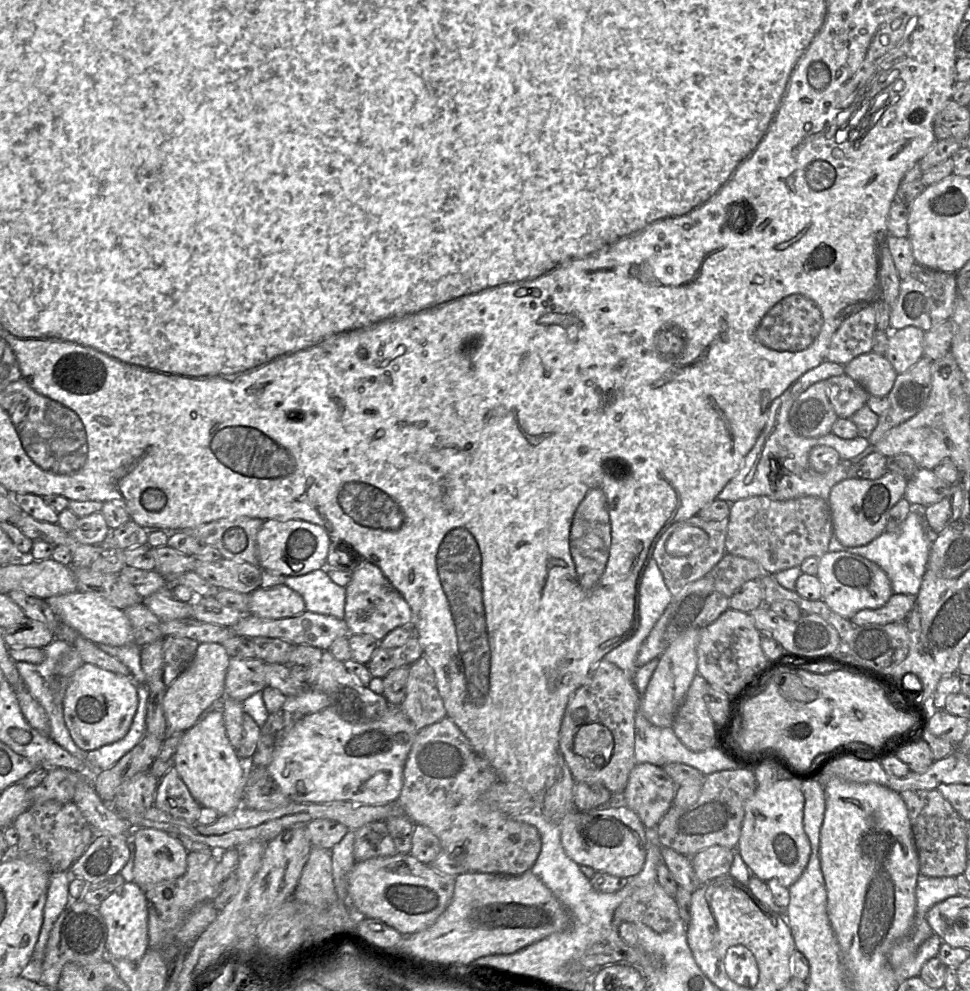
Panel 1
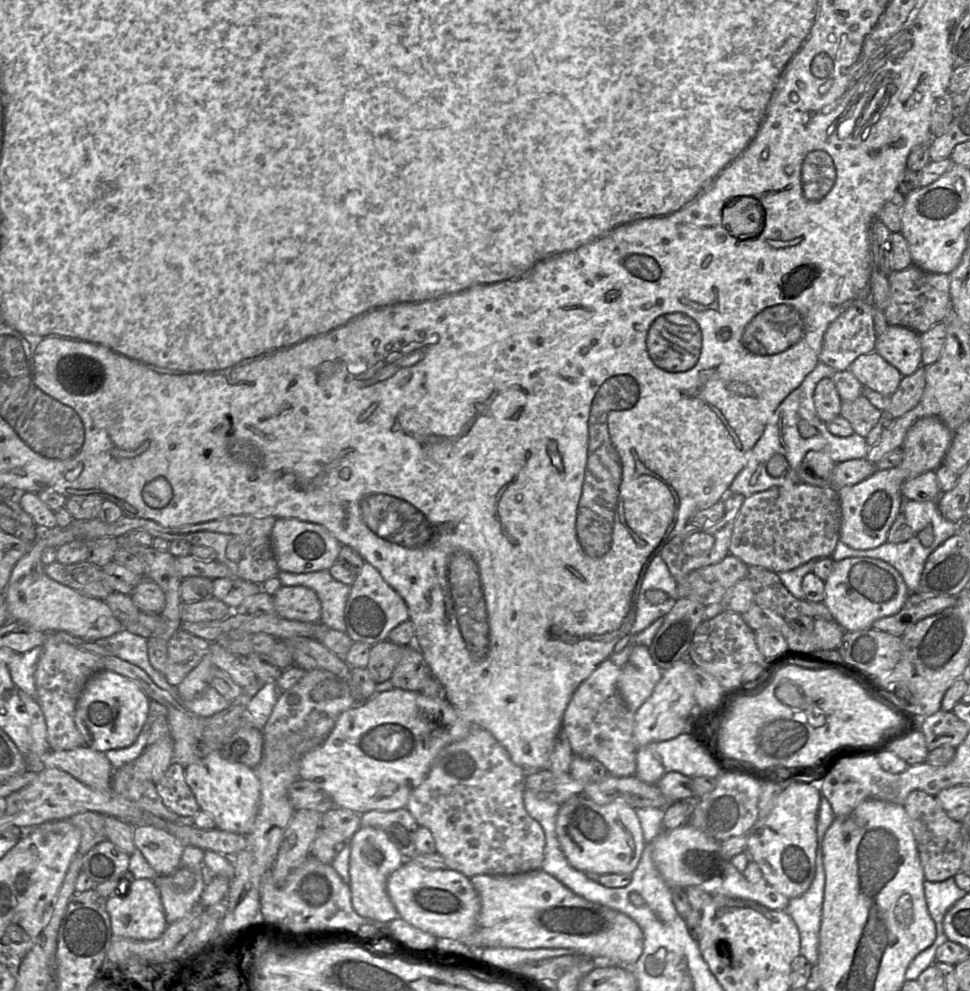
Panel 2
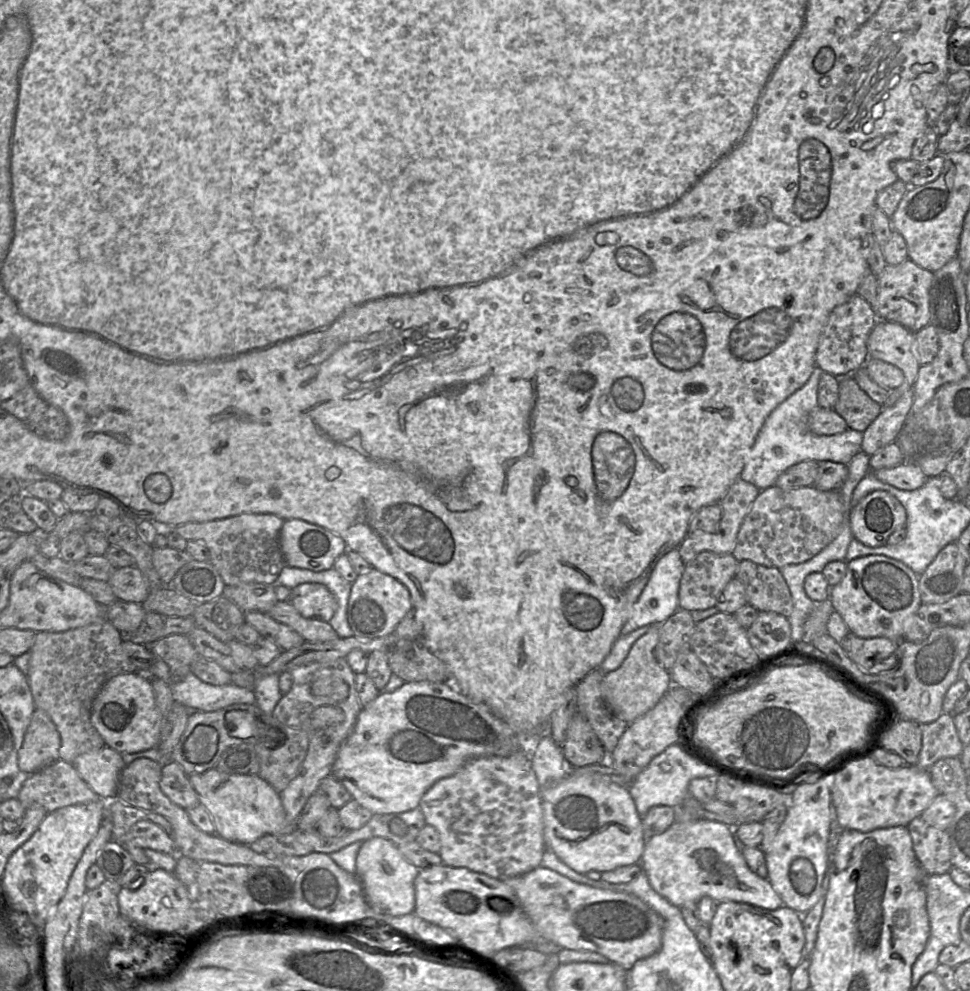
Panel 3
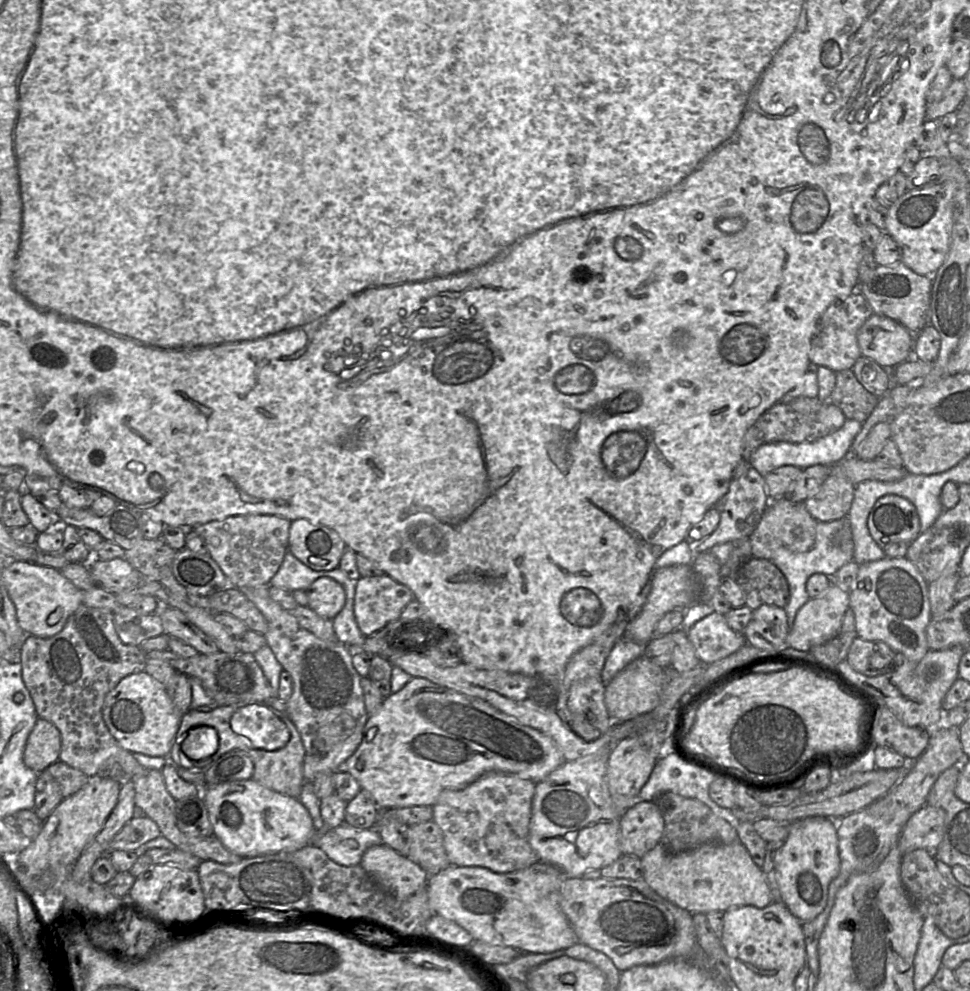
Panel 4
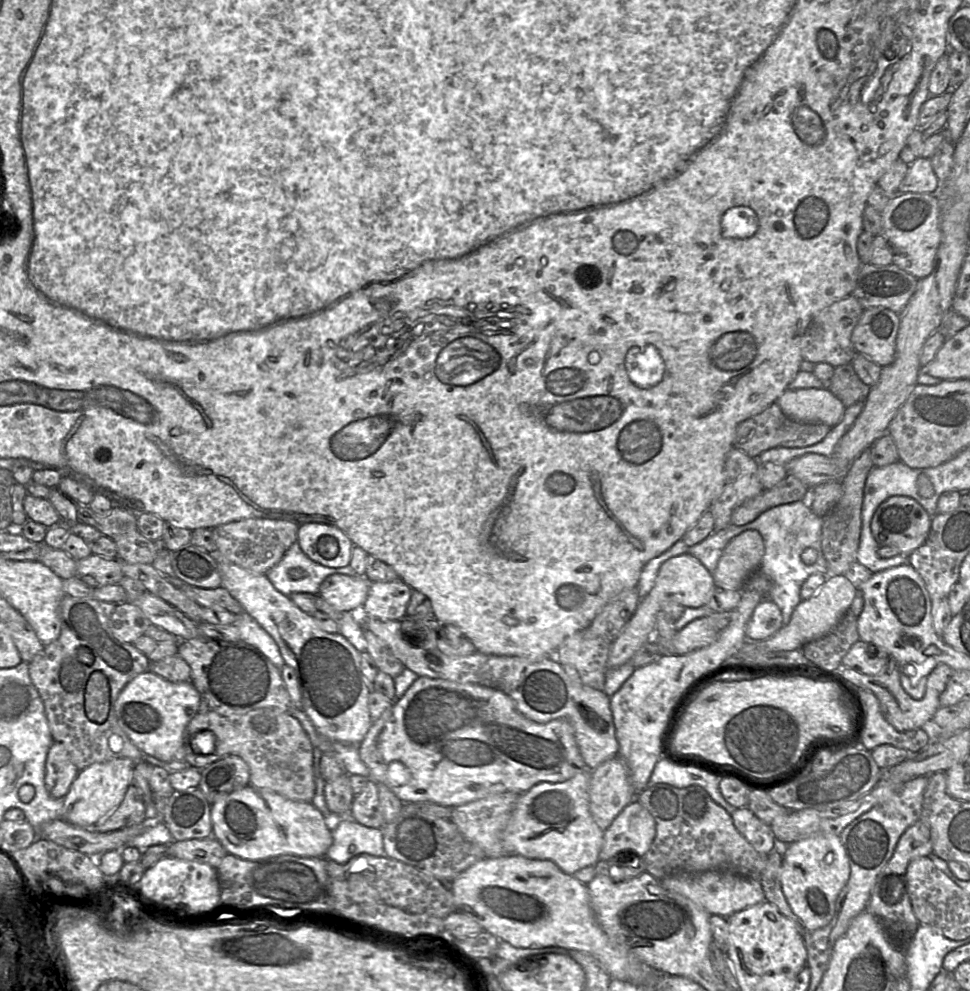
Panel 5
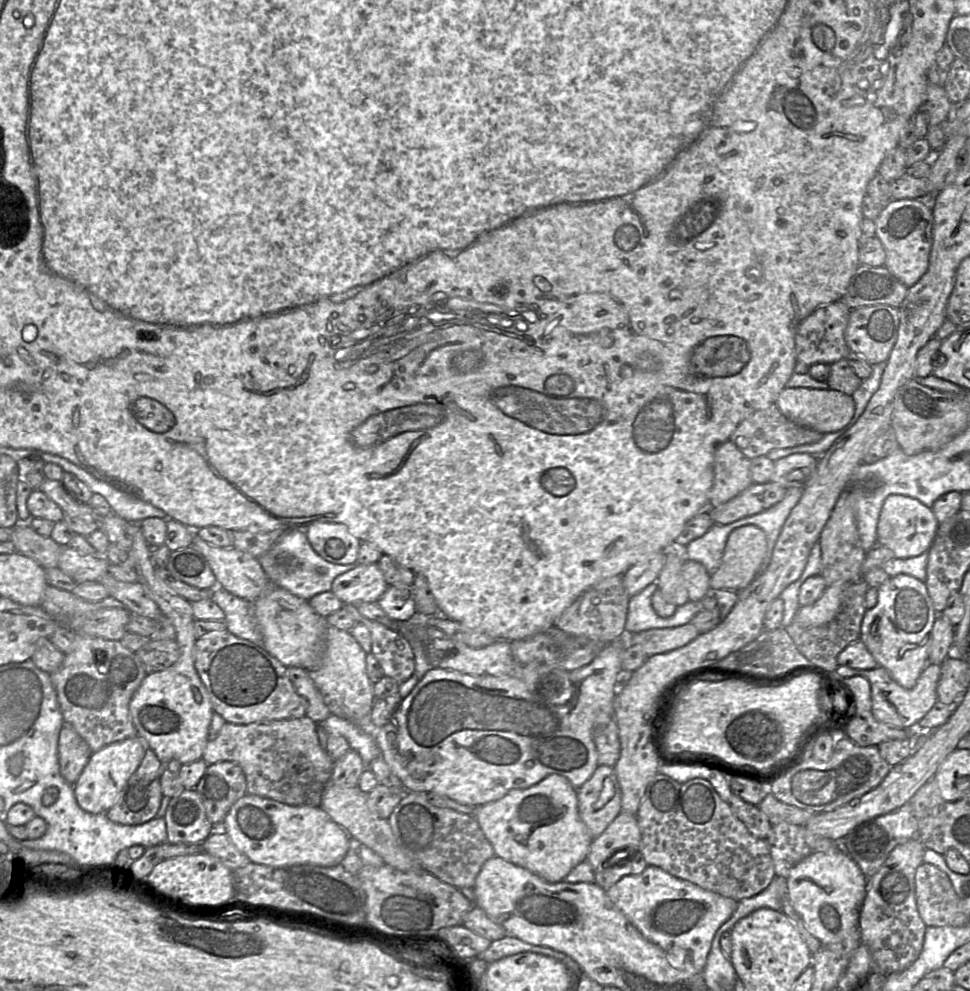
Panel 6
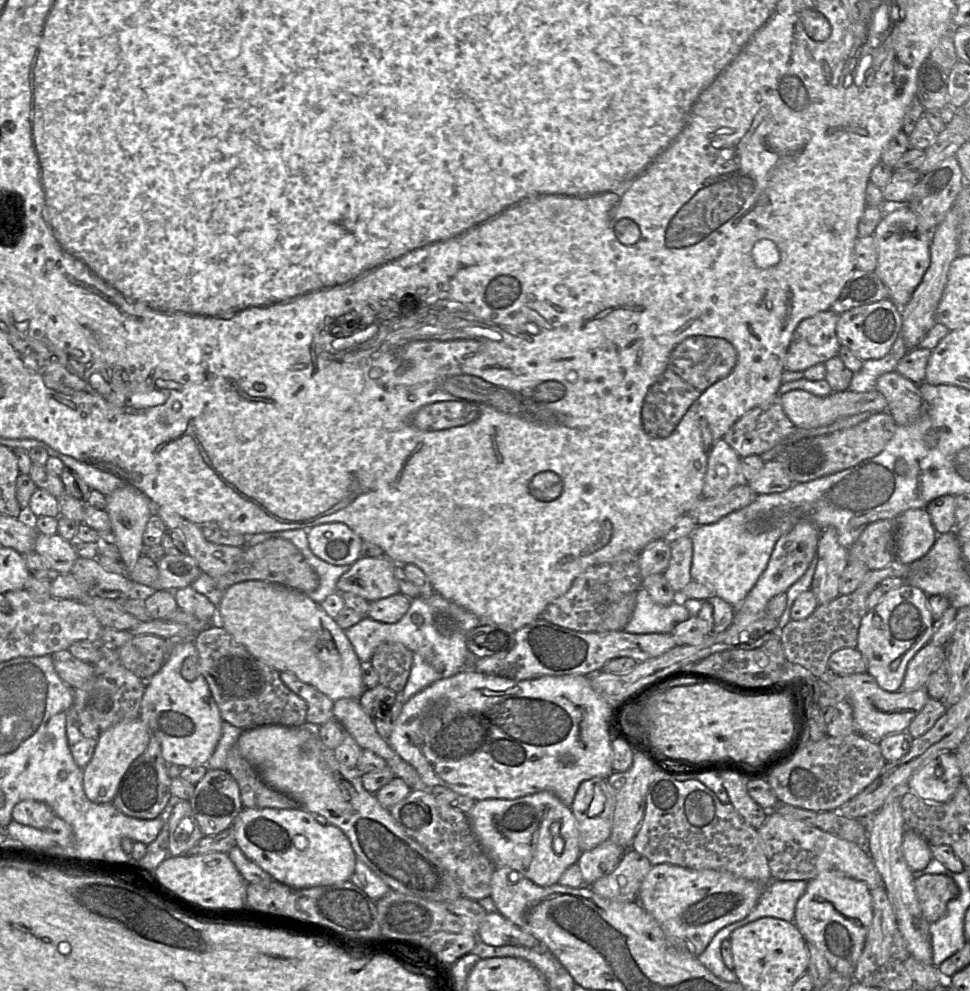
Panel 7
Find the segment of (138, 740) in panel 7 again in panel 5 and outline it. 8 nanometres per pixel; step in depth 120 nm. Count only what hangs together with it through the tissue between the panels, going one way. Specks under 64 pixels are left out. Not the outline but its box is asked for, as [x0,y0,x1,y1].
[63,758,135,828]

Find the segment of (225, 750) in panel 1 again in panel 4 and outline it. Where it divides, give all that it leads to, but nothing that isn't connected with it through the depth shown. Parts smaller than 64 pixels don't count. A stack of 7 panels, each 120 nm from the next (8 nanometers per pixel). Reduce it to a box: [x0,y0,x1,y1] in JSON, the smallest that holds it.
[178,768,314,857]

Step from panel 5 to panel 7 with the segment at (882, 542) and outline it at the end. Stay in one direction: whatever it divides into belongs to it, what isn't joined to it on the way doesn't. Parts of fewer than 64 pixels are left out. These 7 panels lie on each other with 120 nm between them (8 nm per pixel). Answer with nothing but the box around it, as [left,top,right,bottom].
[896,509,937,564]

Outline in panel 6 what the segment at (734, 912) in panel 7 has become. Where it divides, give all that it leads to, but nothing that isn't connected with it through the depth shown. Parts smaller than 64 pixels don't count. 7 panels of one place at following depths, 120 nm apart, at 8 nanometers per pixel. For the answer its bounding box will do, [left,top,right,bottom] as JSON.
[606,865,738,974]

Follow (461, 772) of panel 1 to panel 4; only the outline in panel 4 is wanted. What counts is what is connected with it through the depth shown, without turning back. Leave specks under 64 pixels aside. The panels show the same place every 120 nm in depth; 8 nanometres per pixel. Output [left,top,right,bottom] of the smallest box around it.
[432,772,539,873]

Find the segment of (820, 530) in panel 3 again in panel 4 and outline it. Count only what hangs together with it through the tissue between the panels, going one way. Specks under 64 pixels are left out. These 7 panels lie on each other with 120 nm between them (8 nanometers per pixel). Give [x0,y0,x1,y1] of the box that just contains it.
[748,496,817,560]

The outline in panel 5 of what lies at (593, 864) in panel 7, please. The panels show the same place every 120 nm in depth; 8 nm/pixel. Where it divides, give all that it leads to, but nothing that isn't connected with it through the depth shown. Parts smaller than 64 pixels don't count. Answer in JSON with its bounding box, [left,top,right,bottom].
[599,799,655,860]

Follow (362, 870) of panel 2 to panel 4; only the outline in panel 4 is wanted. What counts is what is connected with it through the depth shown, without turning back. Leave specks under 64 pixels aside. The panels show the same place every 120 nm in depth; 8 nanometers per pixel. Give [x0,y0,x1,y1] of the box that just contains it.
[360,843,430,899]

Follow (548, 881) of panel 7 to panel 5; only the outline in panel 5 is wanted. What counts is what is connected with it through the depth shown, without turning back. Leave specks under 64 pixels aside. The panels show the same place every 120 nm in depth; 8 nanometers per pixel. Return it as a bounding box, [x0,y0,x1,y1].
[504,769,604,875]

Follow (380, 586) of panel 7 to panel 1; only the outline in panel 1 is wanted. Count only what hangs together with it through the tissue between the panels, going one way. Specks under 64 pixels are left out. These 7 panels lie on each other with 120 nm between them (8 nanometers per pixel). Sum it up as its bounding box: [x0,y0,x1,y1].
[249,584,304,618]

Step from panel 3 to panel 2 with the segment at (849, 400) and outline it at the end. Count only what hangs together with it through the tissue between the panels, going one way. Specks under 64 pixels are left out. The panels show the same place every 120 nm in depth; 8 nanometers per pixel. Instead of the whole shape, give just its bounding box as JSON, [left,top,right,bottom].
[840,394,882,438]

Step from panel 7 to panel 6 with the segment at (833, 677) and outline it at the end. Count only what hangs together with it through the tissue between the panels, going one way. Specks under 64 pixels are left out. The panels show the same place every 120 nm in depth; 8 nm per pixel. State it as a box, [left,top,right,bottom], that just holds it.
[832,664,941,729]

